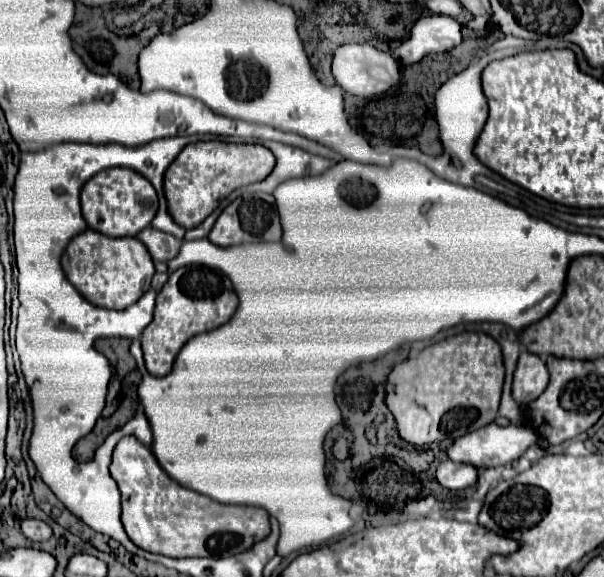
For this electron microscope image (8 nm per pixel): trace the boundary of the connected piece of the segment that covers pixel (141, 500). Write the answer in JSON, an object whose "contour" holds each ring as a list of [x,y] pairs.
{"contour":[[[125,436],[115,446],[113,462],[111,462],[111,476],[121,490],[123,528],[125,528],[127,536],[135,542],[135,546],[141,546],[143,550],[157,552],[157,554],[171,556],[171,558],[191,558],[191,556],[219,558],[225,552],[229,552],[229,556],[239,554],[241,550],[247,550],[257,540],[261,540],[269,534],[269,516],[263,508],[219,504],[219,502],[211,500],[209,496],[201,496],[199,492],[183,488],[181,484],[177,484],[173,478],[169,478],[165,474],[165,470],[159,466],[153,452],[149,448],[145,448],[135,436]]]}

